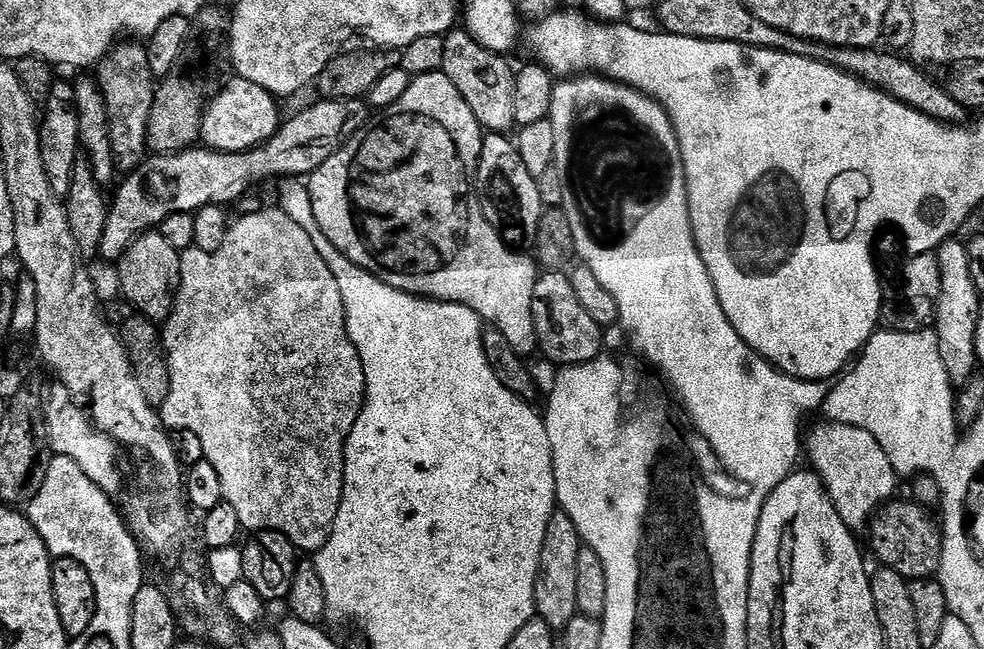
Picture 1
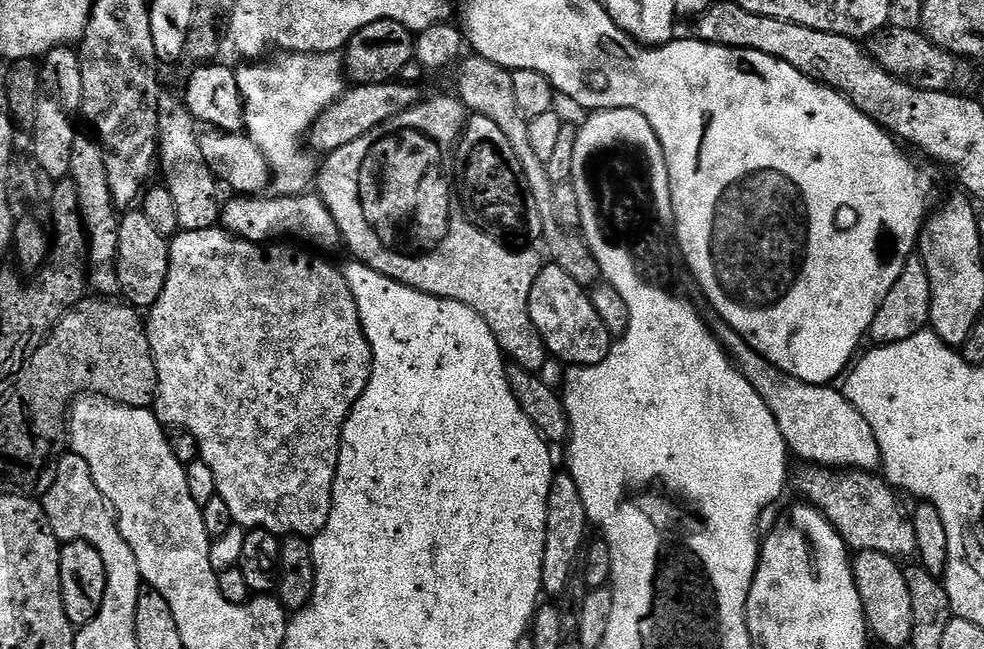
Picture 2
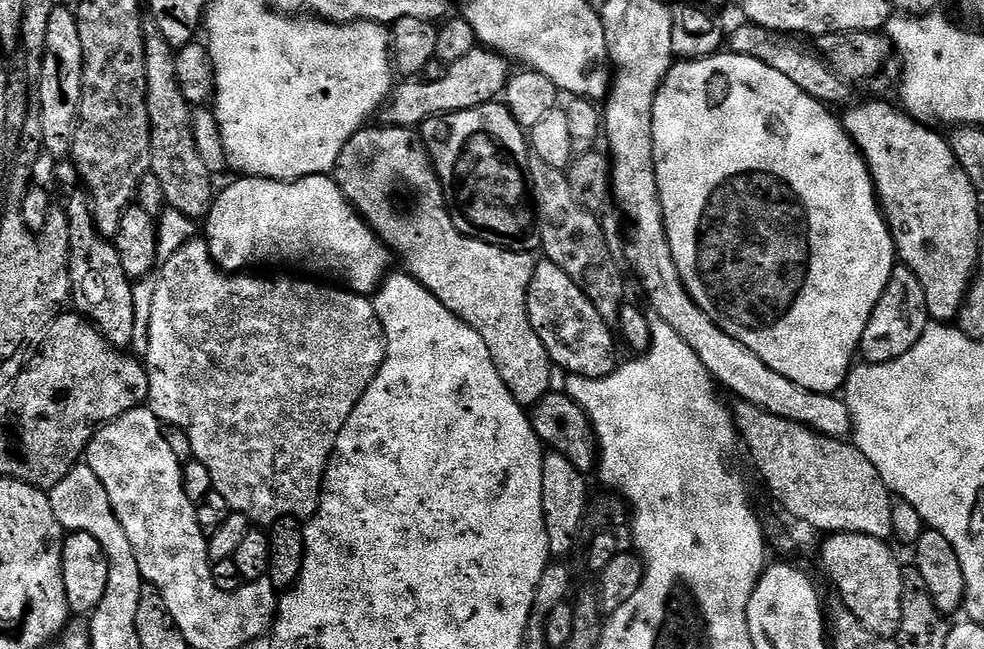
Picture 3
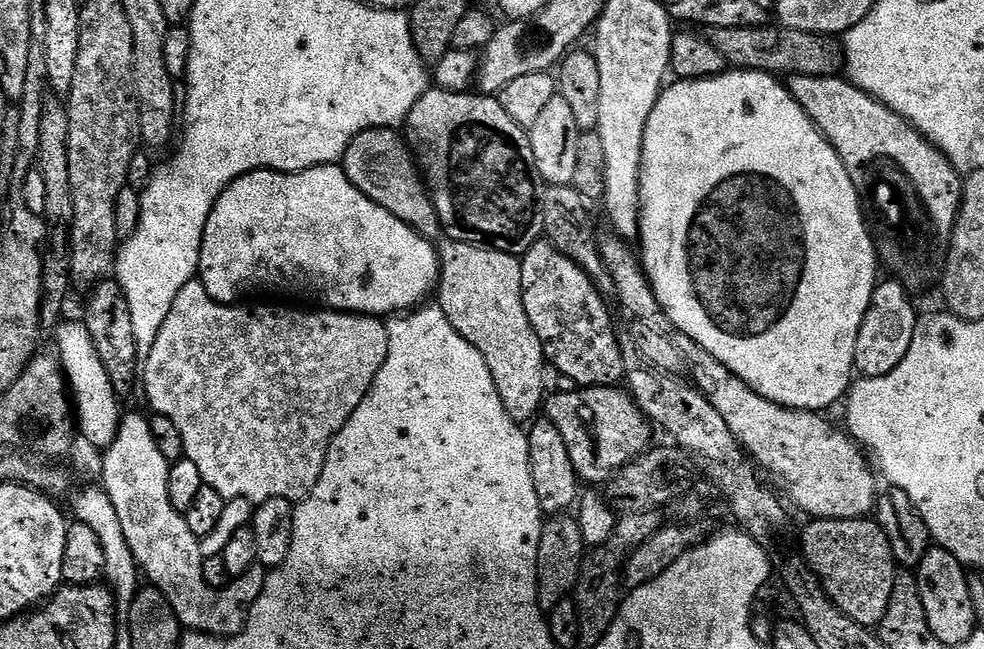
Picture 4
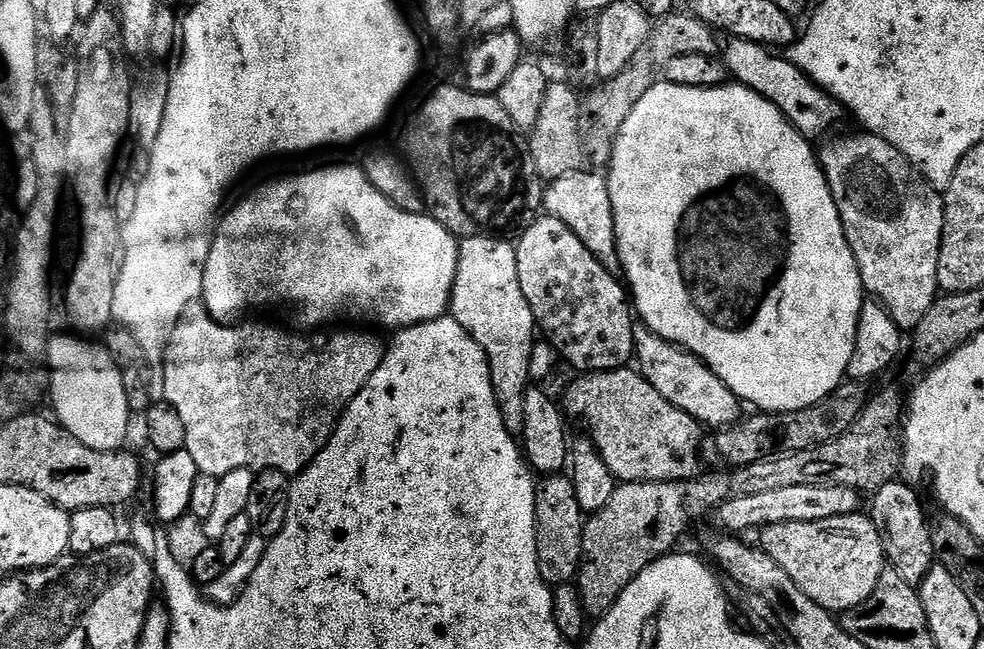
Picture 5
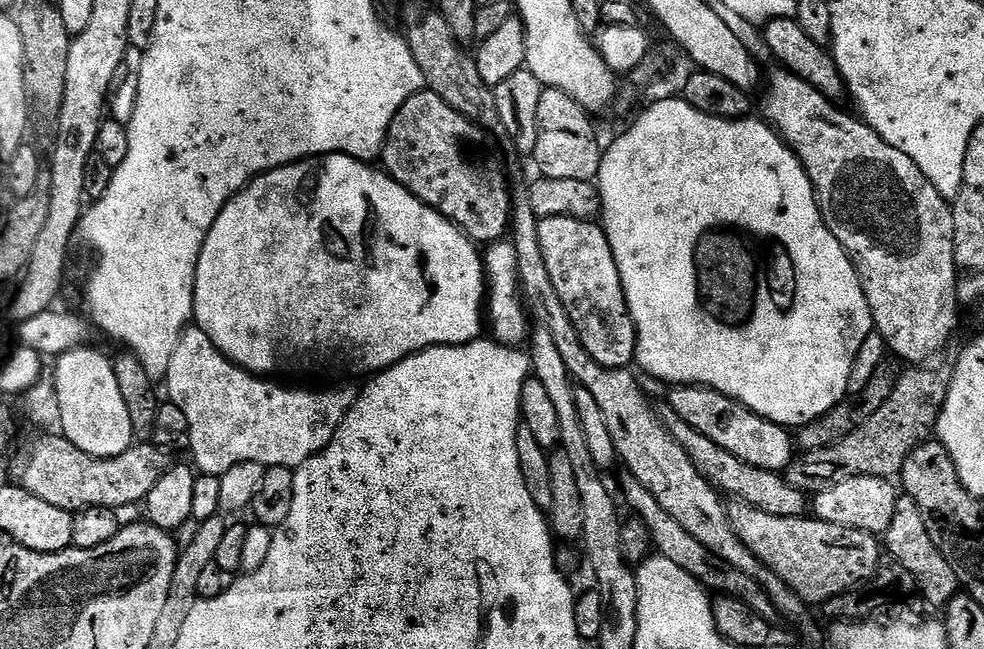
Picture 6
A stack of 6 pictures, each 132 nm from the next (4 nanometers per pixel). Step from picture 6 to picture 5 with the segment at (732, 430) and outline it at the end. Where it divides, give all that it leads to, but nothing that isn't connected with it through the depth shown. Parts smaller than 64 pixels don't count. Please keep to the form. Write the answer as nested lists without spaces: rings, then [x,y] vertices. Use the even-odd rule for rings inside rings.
[[[640,326],[635,332],[638,364],[643,376],[674,406],[690,414],[707,429],[726,430],[735,427],[742,418],[742,402],[737,396],[691,352],[670,343],[648,328]]]

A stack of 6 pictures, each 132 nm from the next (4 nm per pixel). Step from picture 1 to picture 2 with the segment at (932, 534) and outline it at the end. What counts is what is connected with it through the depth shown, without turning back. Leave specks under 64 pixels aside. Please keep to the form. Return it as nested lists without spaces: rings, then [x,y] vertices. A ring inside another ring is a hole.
[[[816,466],[811,471],[812,497],[810,497],[810,503],[832,523],[834,530],[838,530],[838,534],[844,539],[849,549],[855,550],[857,553],[881,552],[893,558],[917,555],[914,526],[909,513],[907,511],[904,513],[900,509],[899,502],[892,497],[894,492],[887,480],[879,475],[859,470],[833,470]]]

